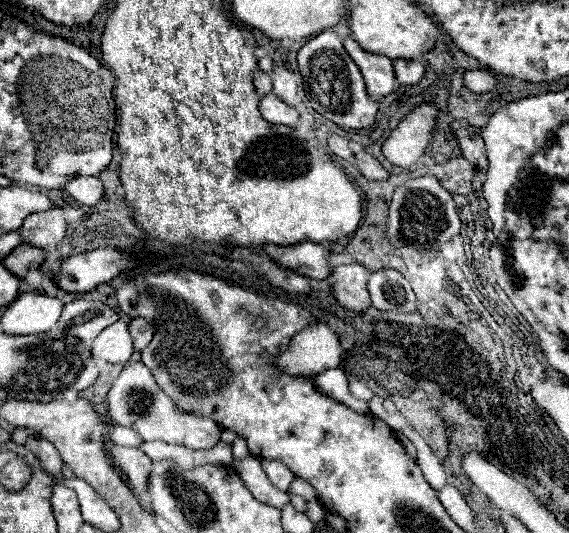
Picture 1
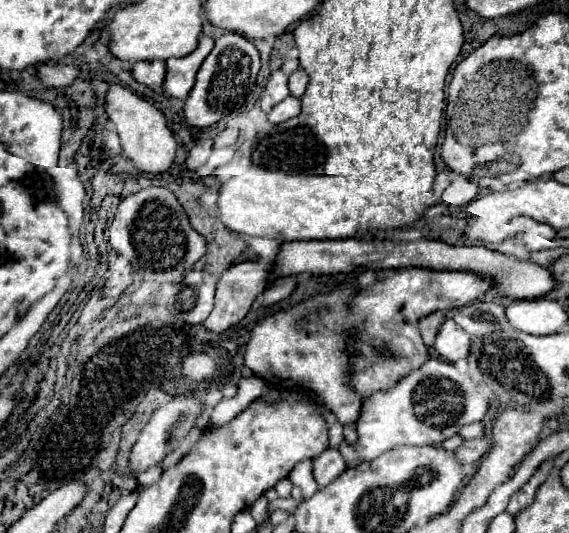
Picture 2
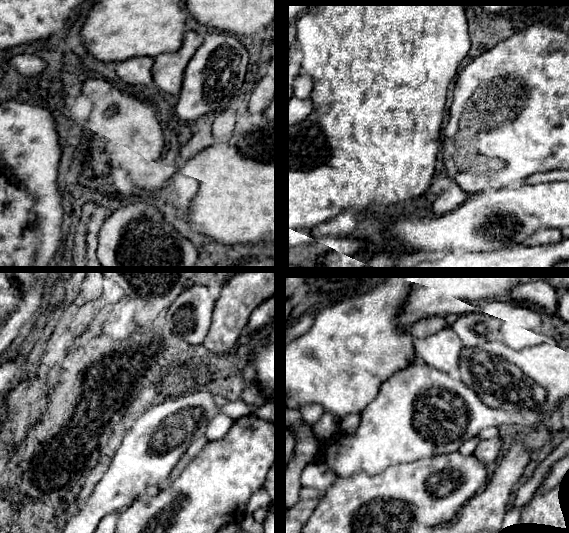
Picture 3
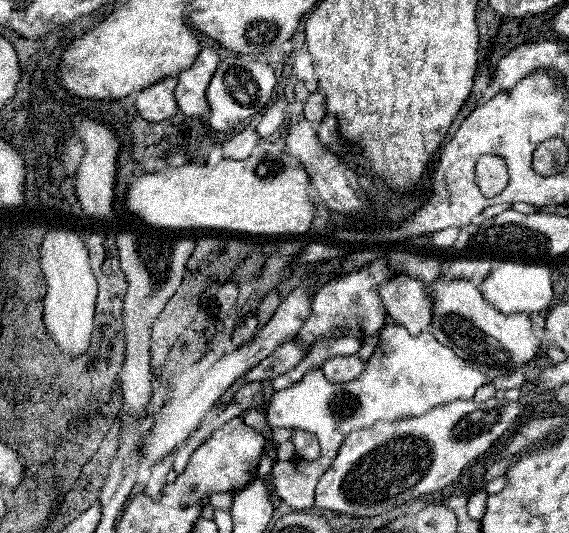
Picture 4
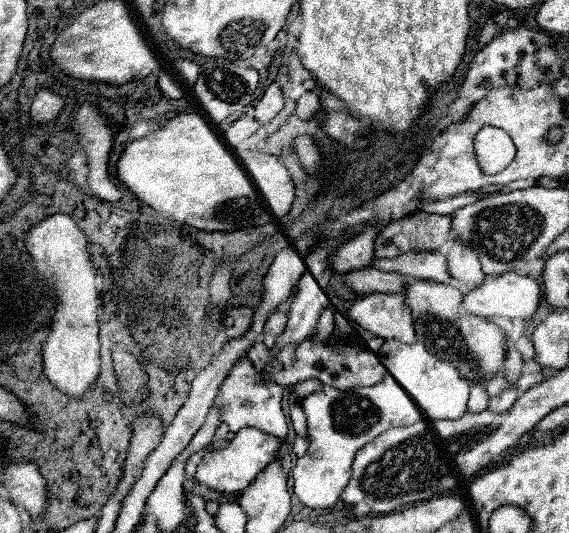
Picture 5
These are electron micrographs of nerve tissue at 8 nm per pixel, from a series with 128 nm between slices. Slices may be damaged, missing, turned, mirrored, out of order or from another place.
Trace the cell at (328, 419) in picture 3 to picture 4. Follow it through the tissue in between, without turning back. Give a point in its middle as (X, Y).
(341, 369)

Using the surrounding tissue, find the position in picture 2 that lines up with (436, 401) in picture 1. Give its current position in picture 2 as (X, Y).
(142, 403)

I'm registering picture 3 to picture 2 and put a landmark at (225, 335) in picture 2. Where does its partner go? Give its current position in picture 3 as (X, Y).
(215, 345)

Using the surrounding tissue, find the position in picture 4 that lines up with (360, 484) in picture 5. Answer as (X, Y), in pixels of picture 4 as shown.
(344, 481)

